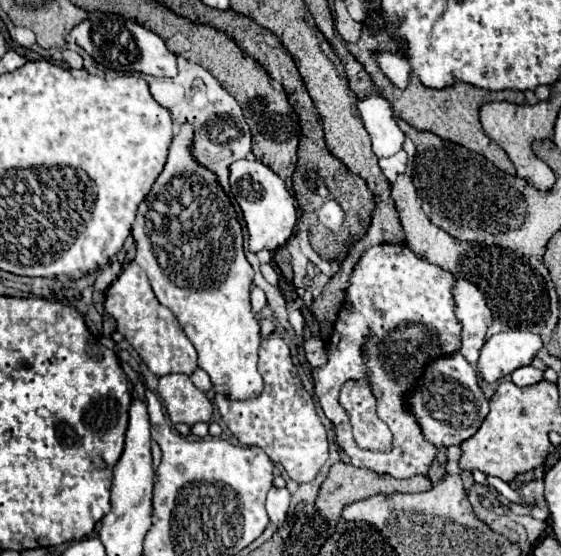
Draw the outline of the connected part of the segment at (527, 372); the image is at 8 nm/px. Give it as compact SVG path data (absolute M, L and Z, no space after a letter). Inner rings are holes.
M526 365L526 367L518 367L514 373L512 373L512 381L518 385L518 387L526 387L526 385L534 385L538 381L542 381L542 371L532 367L532 365Z

